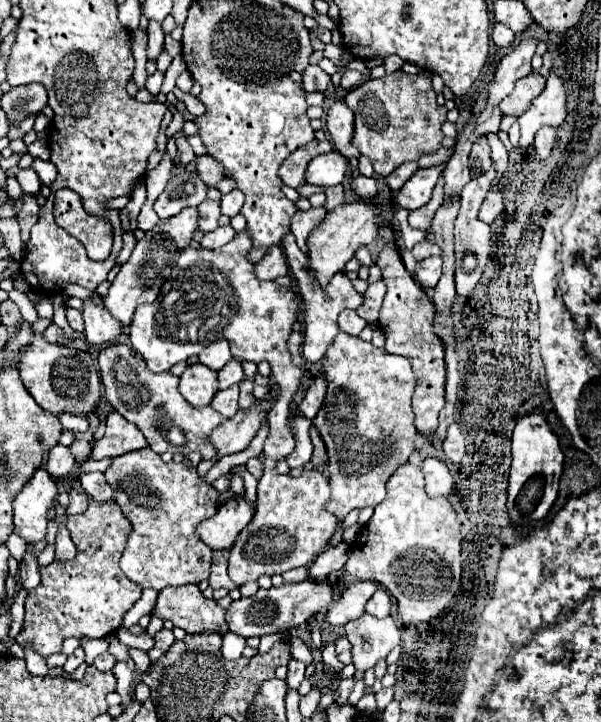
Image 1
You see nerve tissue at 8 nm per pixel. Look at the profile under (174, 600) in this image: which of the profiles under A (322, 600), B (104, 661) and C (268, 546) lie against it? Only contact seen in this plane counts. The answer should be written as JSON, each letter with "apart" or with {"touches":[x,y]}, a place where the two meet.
{"A":{"touches":[226,621]},"B":"apart","C":"apart"}

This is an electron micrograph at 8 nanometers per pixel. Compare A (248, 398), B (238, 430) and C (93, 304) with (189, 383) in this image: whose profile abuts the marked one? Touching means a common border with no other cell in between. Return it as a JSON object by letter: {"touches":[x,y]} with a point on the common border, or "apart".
{"A":"apart","B":"apart","C":"apart"}

